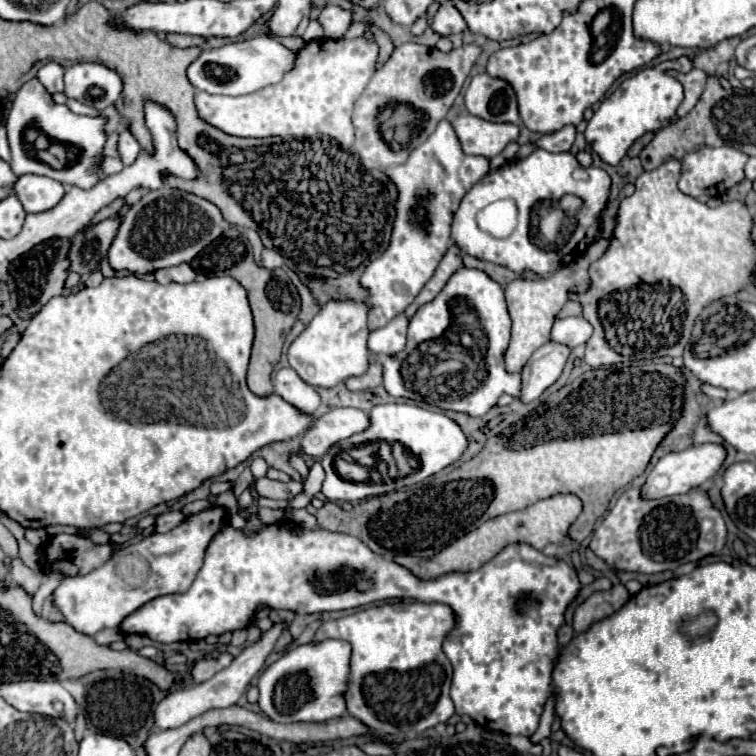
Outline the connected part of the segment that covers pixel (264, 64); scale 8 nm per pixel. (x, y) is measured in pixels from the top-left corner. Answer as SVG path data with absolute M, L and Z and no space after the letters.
M255 37L249 41L237 41L223 45L219 49L203 51L189 67L187 79L193 87L213 95L245 95L259 91L267 85L279 83L283 73L291 69L295 61L295 53L285 49L279 41L271 37Z

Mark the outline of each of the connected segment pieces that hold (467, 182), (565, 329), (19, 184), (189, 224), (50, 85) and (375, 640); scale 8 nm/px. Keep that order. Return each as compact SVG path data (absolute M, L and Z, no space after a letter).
M447 119L439 121L437 129L411 151L405 165L401 163L385 169L385 175L397 187L397 201L389 247L365 267L359 279L359 285L367 291L369 331L375 331L401 315L433 277L439 261L449 249L451 221L463 193L487 173L489 159L481 155L465 155L455 129Z
M565 317L565 319L555 319L551 329L551 341L573 349L585 343L591 337L591 333L593 329L583 317Z
M39 175L17 177L13 189L19 201L23 203L25 213L47 211L55 207L65 193L65 187L59 181L51 181L49 177L39 177Z
M163 185L161 189L147 191L123 215L117 235L107 251L109 265L115 271L125 269L133 275L143 275L163 267L189 263L201 249L215 241L223 229L225 219L213 203L193 193Z
M51 63L51 65L43 65L37 77L39 81L43 81L49 93L57 93L57 91L63 91L63 73L65 69L59 63Z
M417 601L409 603L389 603L377 605L353 615L325 621L315 631L313 643L321 643L325 639L341 639L351 643L351 671L347 679L345 691L345 705L347 711L357 717L369 729L387 733L387 735L401 735L401 733L423 733L437 723L445 723L453 713L449 687L451 687L451 663L447 661L441 643L443 637L455 627L455 615L447 605L423 605Z

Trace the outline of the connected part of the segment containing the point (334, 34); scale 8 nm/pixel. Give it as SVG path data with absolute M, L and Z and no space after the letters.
M329 5L319 15L319 23L325 27L325 37L331 37L331 39L341 39L351 27L351 19L353 19L353 13L339 5Z

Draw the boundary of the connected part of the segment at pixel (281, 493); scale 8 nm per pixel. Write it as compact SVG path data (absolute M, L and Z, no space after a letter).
M261 477L255 481L255 491L261 495L261 497L267 497L267 499L293 499L297 493L301 493L303 485L299 481L289 481L289 483L281 483L281 481L275 481L275 479L269 479L269 477Z

